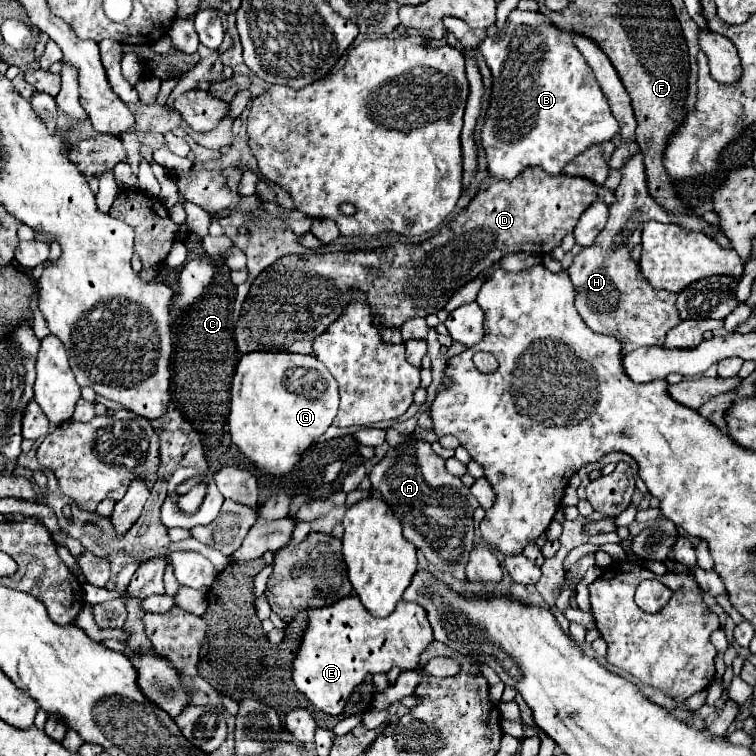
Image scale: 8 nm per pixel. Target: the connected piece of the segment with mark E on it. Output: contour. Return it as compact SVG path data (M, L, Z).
M349 595L329 607L311 609L309 627L303 635L301 649L293 661L293 683L319 711L329 713L329 715L339 715L345 707L347 697L365 679L367 673L387 673L395 665L405 671L417 669L421 653L425 651L425 647L429 647L431 641L433 641L433 631L429 627L425 609L419 603L399 601L397 609L391 615L379 619L379 617L369 615L369 611L365 611L357 595Z

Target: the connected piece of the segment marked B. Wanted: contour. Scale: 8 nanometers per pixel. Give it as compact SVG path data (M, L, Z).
M513 9L505 27L493 37L483 39L481 49L487 65L493 71L493 93L487 111L487 121L481 127L481 145L487 151L489 171L497 179L515 179L525 167L539 165L547 173L559 175L563 167L589 145L613 139L619 133L619 123L611 115L609 103L595 81L595 75L579 49L573 45L571 35L553 27L539 11Z

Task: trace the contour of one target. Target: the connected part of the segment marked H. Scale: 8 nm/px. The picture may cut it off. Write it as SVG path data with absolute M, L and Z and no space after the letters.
M635 151L621 167L621 183L615 189L617 201L609 207L609 221L597 235L591 247L575 255L569 275L575 285L575 307L583 321L597 333L611 335L623 343L623 351L635 351L643 345L663 345L665 333L675 327L679 311L675 307L675 293L653 289L639 271L639 265L629 259L629 249L641 243L641 231L647 221L659 217L663 223L677 223L684 229L700 231L713 237L714 228L702 217L667 215L659 203L647 193L645 165L641 151Z

